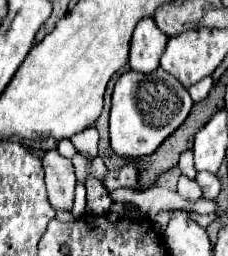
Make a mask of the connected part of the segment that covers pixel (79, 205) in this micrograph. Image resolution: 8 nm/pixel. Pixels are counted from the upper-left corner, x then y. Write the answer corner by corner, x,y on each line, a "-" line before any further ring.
77,184
77,190
75,190
75,202
73,202
73,210
71,210
73,218
81,218
81,216
85,214
85,206
87,206
87,202
85,202
85,186

